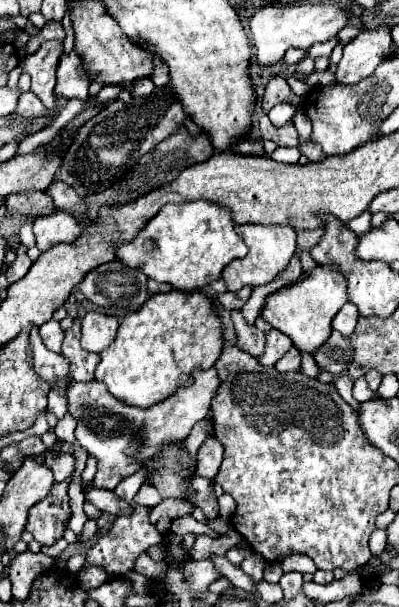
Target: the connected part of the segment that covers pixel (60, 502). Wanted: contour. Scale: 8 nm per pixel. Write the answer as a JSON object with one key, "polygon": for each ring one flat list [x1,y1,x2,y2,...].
{"polygon":[[56,482,50,494,30,510,26,530,30,530,34,540,42,546,52,546,56,540,62,538,64,524,72,514,68,508,66,492,68,482]]}

